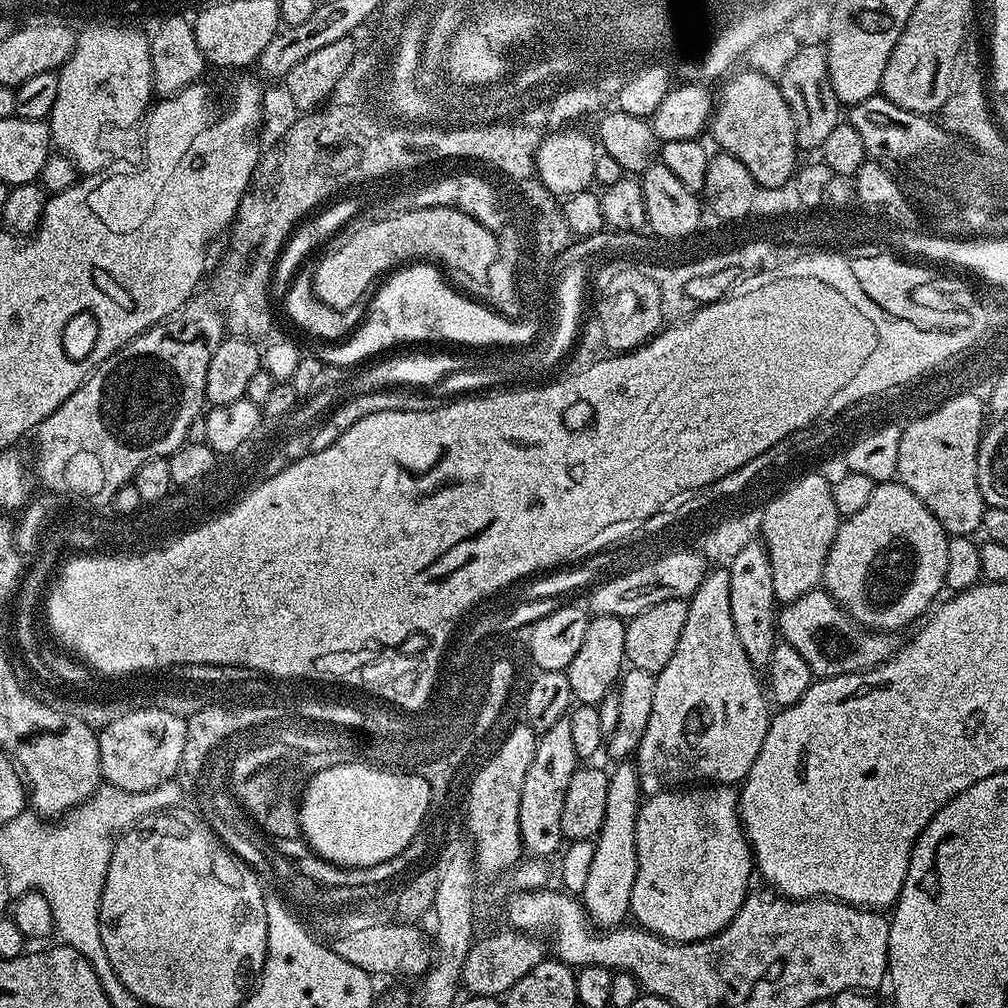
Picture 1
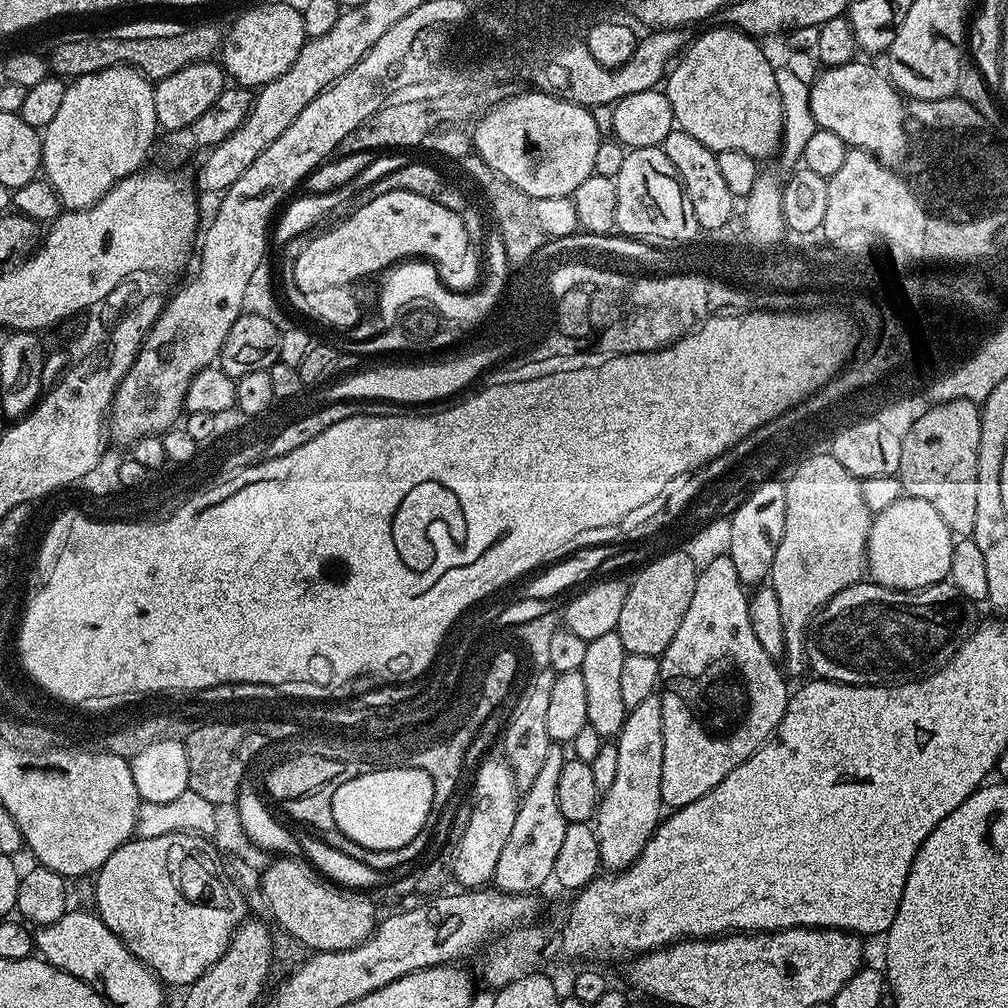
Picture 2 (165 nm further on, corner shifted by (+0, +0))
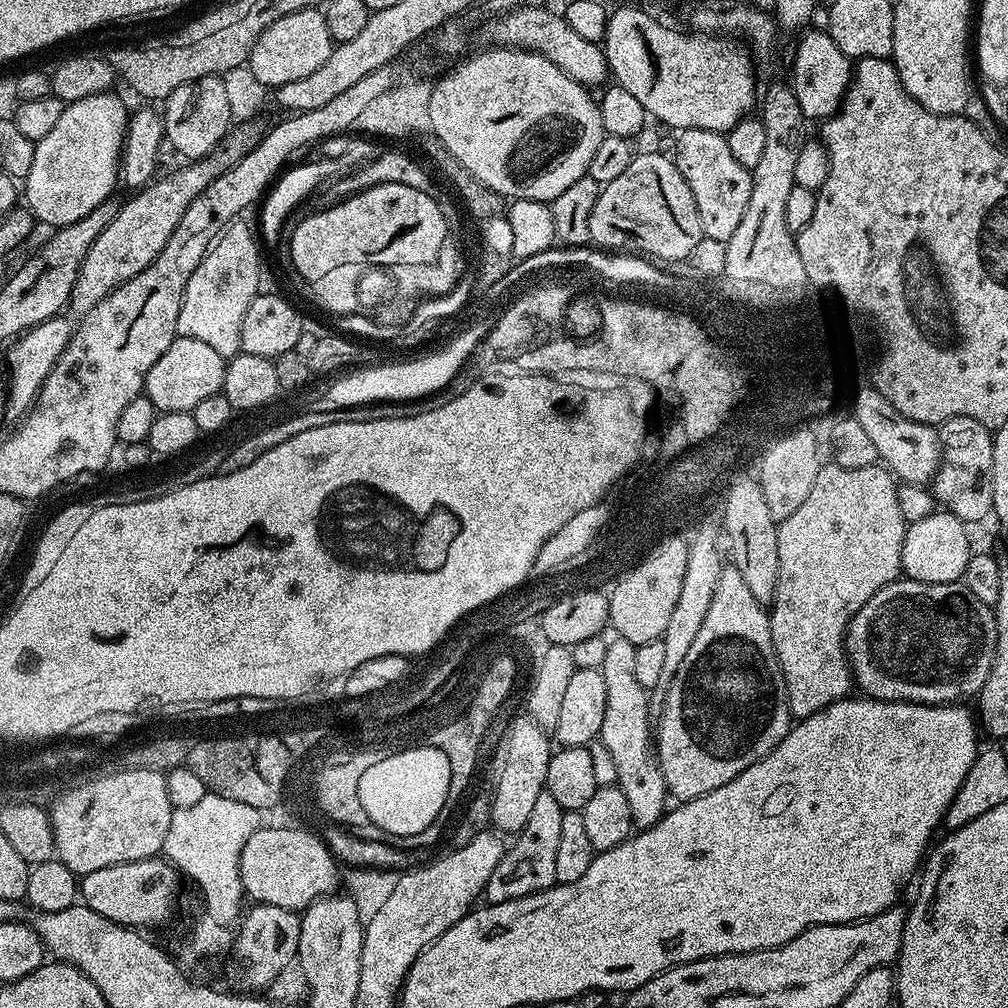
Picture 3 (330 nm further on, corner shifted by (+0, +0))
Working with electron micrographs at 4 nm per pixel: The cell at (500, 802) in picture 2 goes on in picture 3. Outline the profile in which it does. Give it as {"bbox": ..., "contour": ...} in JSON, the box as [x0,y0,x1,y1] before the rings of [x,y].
{"bbox":[491,714,553,834],"contour":[[[527,714],[510,721],[508,729],[501,734],[500,745],[496,748],[496,788],[491,793],[491,823],[501,833],[516,834],[526,826],[534,801],[540,792],[545,791],[546,770],[553,751],[549,733],[538,727]]]}

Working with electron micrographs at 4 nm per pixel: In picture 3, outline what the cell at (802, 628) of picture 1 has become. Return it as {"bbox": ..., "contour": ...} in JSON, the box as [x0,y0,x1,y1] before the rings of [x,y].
{"bbox":[844,578,996,704],"contour":[[[897,578],[891,584],[882,586],[858,614],[848,621],[848,629],[844,635],[844,654],[848,657],[848,666],[852,669],[852,679],[857,689],[861,688],[865,697],[873,700],[898,700],[909,704],[954,704],[967,701],[967,696],[975,697],[990,674],[991,666],[995,662],[996,628],[993,605],[978,602],[978,597],[970,594],[970,590],[963,582],[955,584],[927,584],[907,578]]]}

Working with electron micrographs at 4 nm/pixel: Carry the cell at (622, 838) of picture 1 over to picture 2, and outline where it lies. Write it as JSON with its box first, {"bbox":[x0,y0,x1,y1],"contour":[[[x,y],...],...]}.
{"bbox":[594,694,662,874],"contour":[[[653,694],[641,705],[628,709],[628,717],[624,719],[622,730],[615,736],[614,743],[618,750],[617,772],[610,790],[602,793],[594,817],[600,863],[612,874],[624,871],[635,862],[662,819],[662,702],[659,695]]]}

